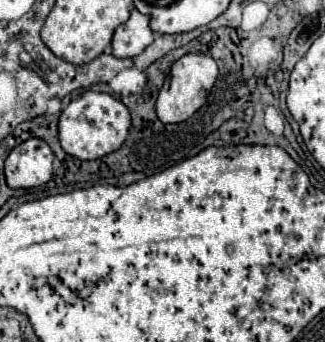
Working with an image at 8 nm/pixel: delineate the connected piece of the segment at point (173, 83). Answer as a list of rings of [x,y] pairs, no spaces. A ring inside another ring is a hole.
[[[187,53],[181,59],[177,59],[171,69],[169,75],[159,91],[157,97],[157,117],[163,123],[181,123],[185,119],[189,119],[207,99],[207,93],[211,91],[211,87],[215,85],[217,79],[217,63],[203,53]]]

